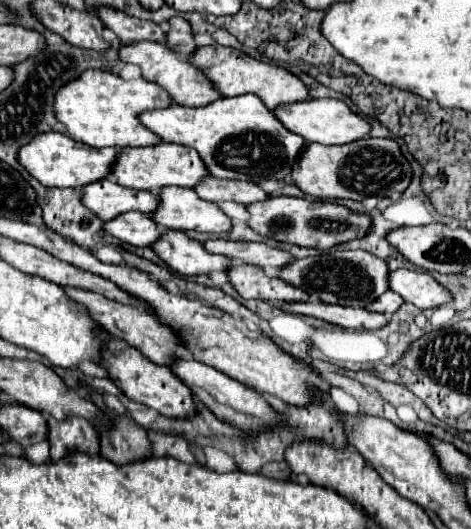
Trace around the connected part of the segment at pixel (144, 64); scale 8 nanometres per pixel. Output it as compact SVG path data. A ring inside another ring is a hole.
M141 42L141 44L123 44L119 48L119 58L123 62L131 62L137 64L143 72L143 78L149 82L159 84L161 88L165 88L165 92L169 92L169 96L173 96L175 104L181 106L205 106L219 96L219 92L215 92L209 84L209 80L197 70L193 68L187 60L183 62L175 52L171 52L165 44L157 44L157 42Z

